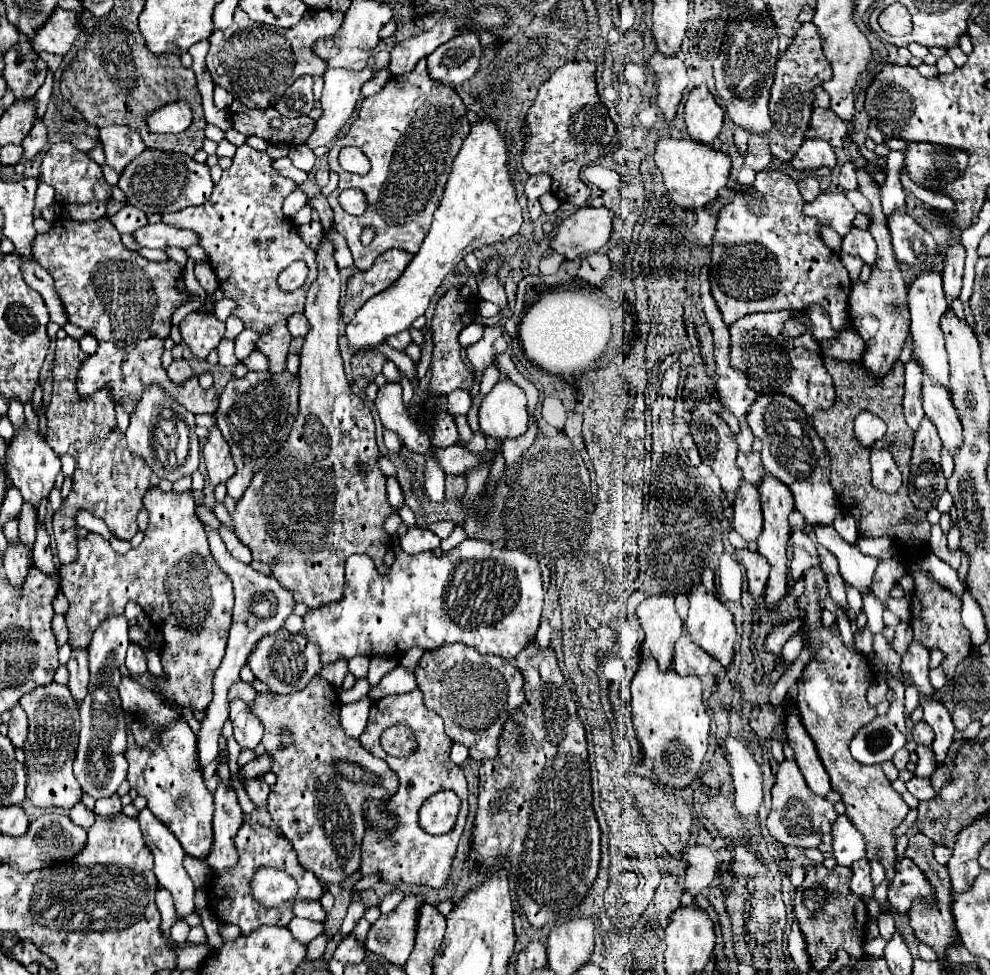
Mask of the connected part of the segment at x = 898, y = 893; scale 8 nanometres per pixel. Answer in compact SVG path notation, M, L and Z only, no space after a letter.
M901 859L895 865L895 881L889 887L889 903L897 915L907 915L911 903L915 901L931 901L935 895L933 885L927 881L925 873L911 861Z

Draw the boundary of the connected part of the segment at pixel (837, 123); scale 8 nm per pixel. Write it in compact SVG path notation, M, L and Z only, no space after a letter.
M813 109L809 129L805 131L805 137L819 137L827 141L831 147L843 147L847 141L847 129L849 125L841 121L831 109Z

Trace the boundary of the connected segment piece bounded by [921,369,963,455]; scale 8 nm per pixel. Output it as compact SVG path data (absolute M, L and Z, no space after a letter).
M921 369L923 381L921 381L921 399L923 399L923 411L933 425L937 425L937 433L943 441L943 445L949 449L951 455L957 453L961 447L961 421L955 413L953 401L949 397L949 391L943 385L937 385L931 381L931 377Z

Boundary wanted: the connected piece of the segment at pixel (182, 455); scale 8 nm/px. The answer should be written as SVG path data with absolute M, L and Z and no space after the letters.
M151 385L145 389L137 411L131 415L131 425L127 429L127 445L129 451L141 457L159 479L177 481L185 475L193 475L199 467L199 439L195 435L195 419L185 407L165 393L159 385Z

